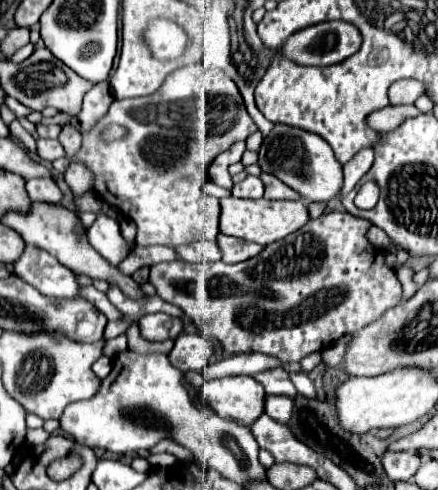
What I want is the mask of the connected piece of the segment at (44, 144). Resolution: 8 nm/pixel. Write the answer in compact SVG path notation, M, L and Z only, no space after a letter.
M44 138L36 140L36 152L38 152L38 156L42 160L48 160L48 162L66 156L64 148L62 148L62 144L58 140L44 140Z

